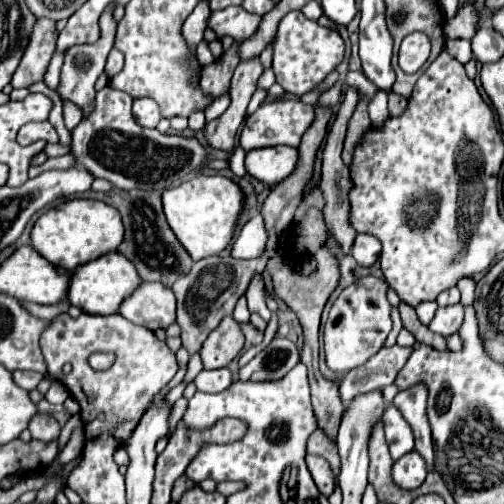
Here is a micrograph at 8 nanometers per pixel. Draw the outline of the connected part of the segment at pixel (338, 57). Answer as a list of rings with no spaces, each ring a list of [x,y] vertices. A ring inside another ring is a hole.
[[[295,10],[295,12],[289,12],[279,22],[275,52],[273,52],[273,70],[275,70],[277,82],[283,86],[285,92],[303,96],[305,92],[313,90],[315,84],[323,82],[323,78],[329,72],[335,70],[335,66],[343,60],[343,54],[345,54],[345,42],[337,32],[319,26],[317,22],[305,18],[303,12]]]

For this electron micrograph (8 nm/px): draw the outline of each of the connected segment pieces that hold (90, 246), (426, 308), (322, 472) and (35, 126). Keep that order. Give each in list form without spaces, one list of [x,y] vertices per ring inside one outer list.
[[[75,198],[57,204],[43,212],[31,228],[31,246],[51,264],[75,270],[77,266],[91,262],[107,252],[115,252],[117,246],[123,242],[123,224],[119,212],[113,206],[99,202],[99,200],[85,200]]]
[[[423,302],[419,306],[419,310],[417,310],[417,316],[419,316],[419,320],[421,320],[423,326],[429,326],[431,318],[435,316],[435,312],[437,312],[437,302]]]
[[[309,454],[307,456],[307,466],[309,466],[309,472],[311,472],[319,492],[325,494],[325,496],[331,496],[331,492],[335,490],[335,474],[331,472],[329,462],[325,458]]]
[[[49,122],[27,123],[22,126],[17,134],[17,142],[27,146],[38,140],[45,140],[47,143],[58,143],[57,131]]]

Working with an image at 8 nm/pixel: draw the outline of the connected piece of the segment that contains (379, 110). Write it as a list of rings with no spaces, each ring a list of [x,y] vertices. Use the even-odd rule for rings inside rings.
[[[377,90],[377,94],[373,96],[373,100],[369,104],[369,116],[371,116],[373,126],[383,126],[383,122],[389,118],[387,92],[385,90]]]

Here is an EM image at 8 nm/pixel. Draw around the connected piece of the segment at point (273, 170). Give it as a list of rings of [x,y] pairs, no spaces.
[[[291,146],[249,150],[245,156],[247,174],[269,186],[289,176],[297,164],[297,150]]]

